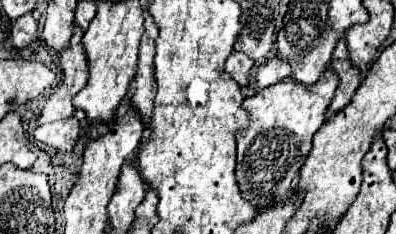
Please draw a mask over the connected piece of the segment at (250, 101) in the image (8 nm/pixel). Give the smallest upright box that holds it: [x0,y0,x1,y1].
[236,69,338,211]

